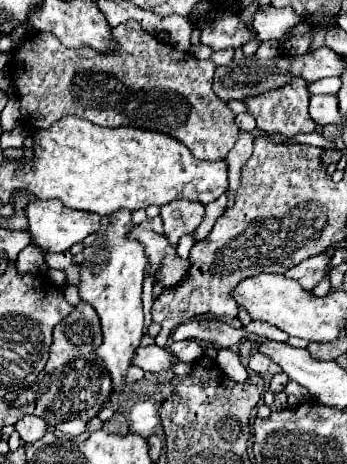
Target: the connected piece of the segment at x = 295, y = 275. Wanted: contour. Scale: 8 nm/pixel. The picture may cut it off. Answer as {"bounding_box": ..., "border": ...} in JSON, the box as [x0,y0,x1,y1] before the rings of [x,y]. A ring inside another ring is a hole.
{"bounding_box":[286,255,330,291],"border":[[[318,255],[318,257],[306,259],[298,267],[288,269],[286,277],[298,281],[306,291],[312,291],[322,281],[322,277],[326,275],[328,263],[330,263],[330,257],[326,257],[326,255]]]}

